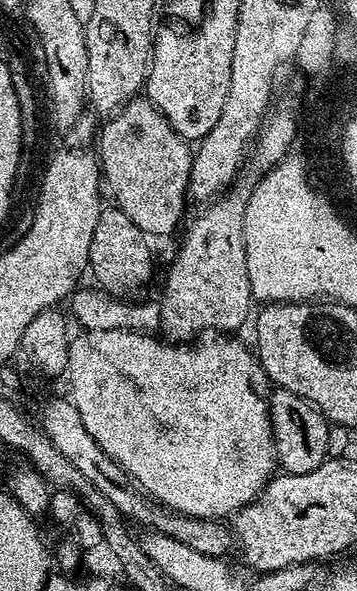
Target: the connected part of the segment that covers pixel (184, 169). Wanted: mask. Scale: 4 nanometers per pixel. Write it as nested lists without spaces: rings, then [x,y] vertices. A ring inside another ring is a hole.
[[[135,97],[118,108],[101,124],[99,137],[98,156],[102,161],[102,178],[105,186],[116,206],[128,215],[129,220],[143,231],[147,237],[154,235],[170,235],[178,227],[182,214],[188,204],[188,192],[190,189],[190,174],[192,173],[192,161],[194,151],[191,144],[181,139],[172,129],[170,122],[152,105],[145,97]]]

